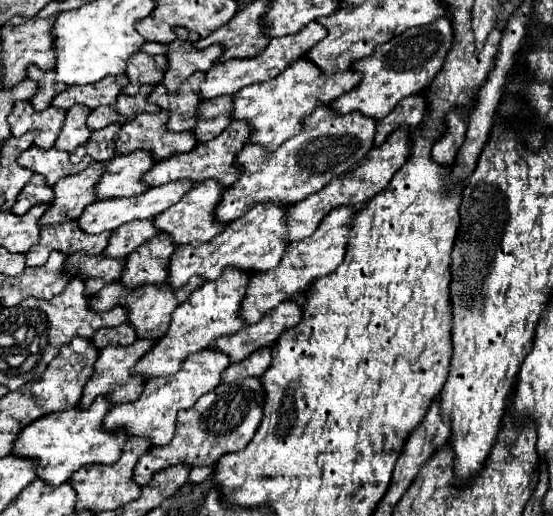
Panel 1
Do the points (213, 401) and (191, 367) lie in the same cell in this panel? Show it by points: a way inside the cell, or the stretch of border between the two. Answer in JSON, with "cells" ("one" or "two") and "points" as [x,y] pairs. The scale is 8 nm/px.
{"cells":"two","points":[[151,447],[162,447],[169,444],[174,437],[179,411],[193,408],[194,404],[197,404],[202,396],[217,388],[221,383]]}

